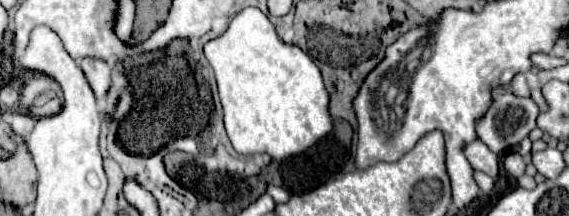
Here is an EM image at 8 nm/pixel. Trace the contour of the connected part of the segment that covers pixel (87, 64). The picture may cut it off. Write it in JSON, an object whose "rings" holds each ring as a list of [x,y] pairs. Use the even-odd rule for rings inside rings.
{"rings":[[[82,60],[82,70],[96,94],[96,100],[104,100],[112,86],[112,66],[110,62],[100,60]]]}

